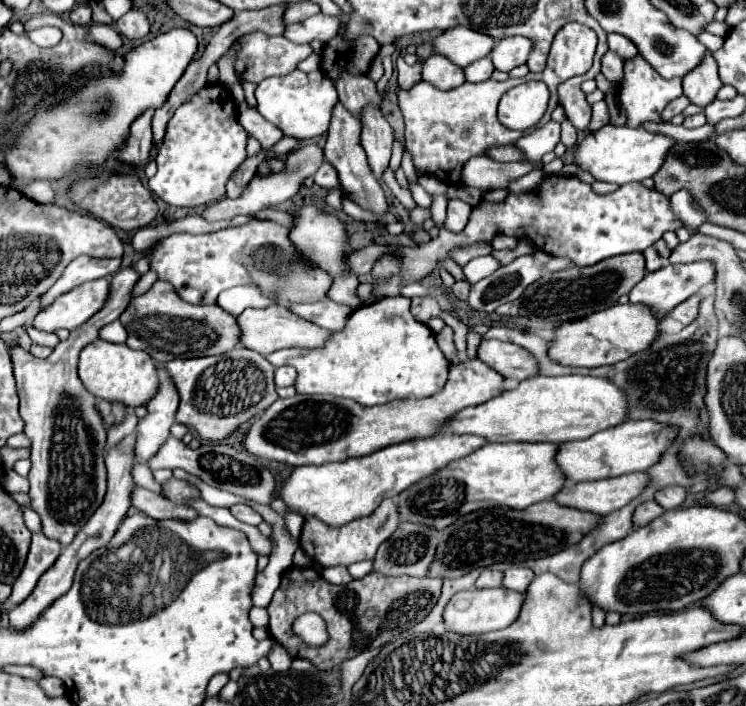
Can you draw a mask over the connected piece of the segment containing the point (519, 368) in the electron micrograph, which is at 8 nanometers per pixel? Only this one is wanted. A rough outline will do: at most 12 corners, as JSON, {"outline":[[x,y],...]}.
{"outline":[[484,339],[478,359],[518,381],[538,375],[534,355]]}

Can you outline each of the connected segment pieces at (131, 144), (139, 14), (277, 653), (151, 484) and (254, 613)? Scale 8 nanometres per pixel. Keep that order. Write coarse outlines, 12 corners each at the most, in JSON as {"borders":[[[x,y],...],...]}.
{"borders":[[[154,111],[132,123],[130,139],[116,155],[120,163],[146,167],[152,149]],[[138,7],[118,23],[118,33],[144,39],[150,33],[146,13]],[[280,647],[268,655],[274,671],[288,671],[294,659]],[[134,463],[132,479],[154,493],[160,485],[154,481],[148,465]],[[252,607],[249,619],[255,628],[268,625],[265,608]]]}

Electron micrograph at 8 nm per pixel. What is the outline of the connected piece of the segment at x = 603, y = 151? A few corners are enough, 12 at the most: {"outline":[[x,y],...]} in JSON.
{"outline":[[606,125],[576,149],[598,181],[644,181],[676,141]]}

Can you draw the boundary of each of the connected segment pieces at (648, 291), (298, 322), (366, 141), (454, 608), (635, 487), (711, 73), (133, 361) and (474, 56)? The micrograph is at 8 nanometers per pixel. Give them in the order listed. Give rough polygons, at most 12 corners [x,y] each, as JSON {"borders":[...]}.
{"borders":[[[712,261],[666,265],[630,291],[660,317],[712,283]],[[284,305],[246,309],[242,345],[278,349],[324,347],[328,329]],[[380,105],[360,113],[360,143],[374,175],[390,161],[394,133]],[[460,591],[444,611],[448,631],[482,635],[512,625],[526,593]],[[646,473],[566,483],[554,499],[604,517],[636,499]],[[710,51],[684,75],[684,95],[706,107],[722,87]],[[96,339],[78,375],[94,397],[146,405],[160,387],[148,353]],[[462,25],[434,39],[434,51],[468,67],[494,39]]]}

